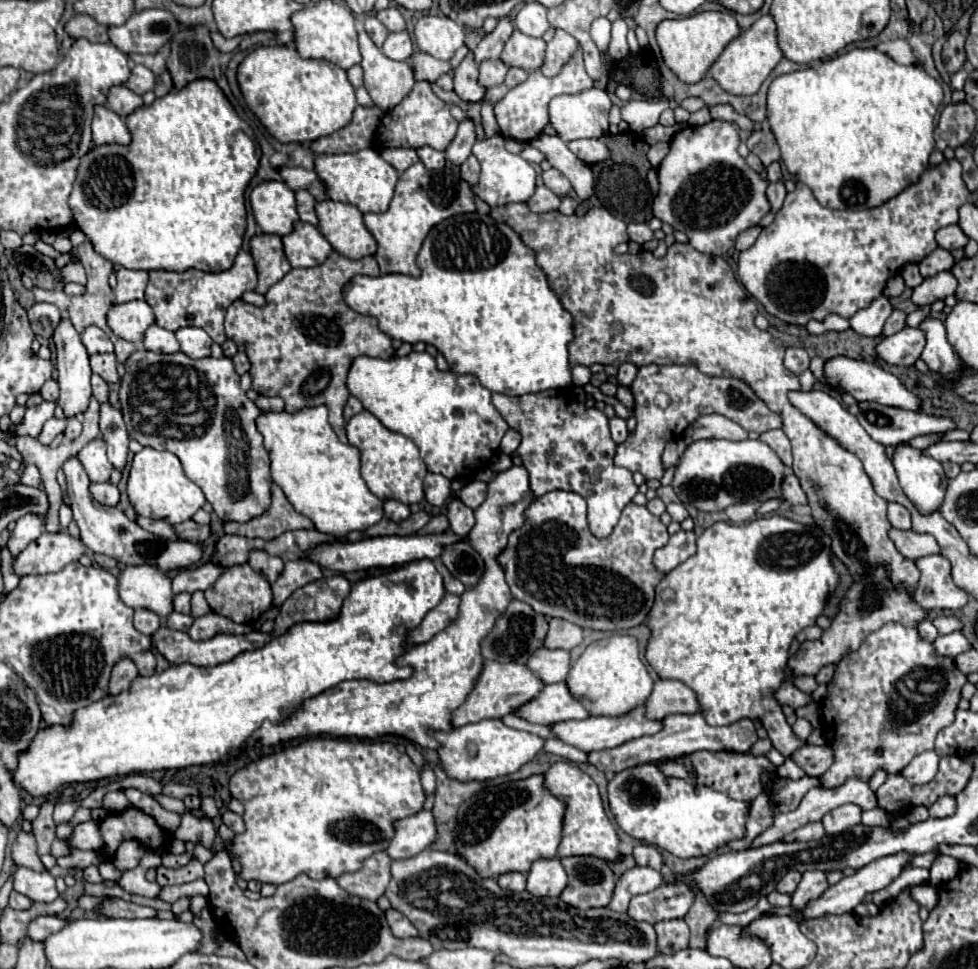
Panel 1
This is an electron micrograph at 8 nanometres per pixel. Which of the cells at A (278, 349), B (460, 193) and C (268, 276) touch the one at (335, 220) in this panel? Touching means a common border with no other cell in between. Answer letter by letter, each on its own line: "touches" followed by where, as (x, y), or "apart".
A: touches (351, 258)
B: touches (370, 233)
C: apart

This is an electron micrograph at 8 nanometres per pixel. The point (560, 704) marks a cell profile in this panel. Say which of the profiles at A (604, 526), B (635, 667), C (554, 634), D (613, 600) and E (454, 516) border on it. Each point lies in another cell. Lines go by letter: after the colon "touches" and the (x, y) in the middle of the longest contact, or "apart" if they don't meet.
A: apart
B: touches (578, 697)
C: apart
D: apart
E: apart

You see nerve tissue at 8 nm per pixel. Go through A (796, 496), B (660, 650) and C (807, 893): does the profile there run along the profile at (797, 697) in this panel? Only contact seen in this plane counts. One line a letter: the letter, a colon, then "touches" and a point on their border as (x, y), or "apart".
A: apart
B: touches (775, 691)
C: apart

